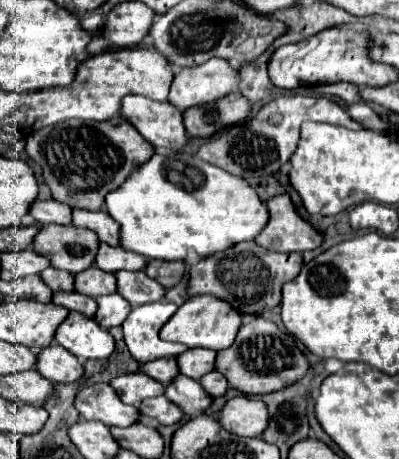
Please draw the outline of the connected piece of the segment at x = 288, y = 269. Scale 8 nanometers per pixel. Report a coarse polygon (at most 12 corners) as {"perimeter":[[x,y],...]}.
{"perimeter":[[240,242],[190,268],[188,292],[262,314],[300,254]]}

